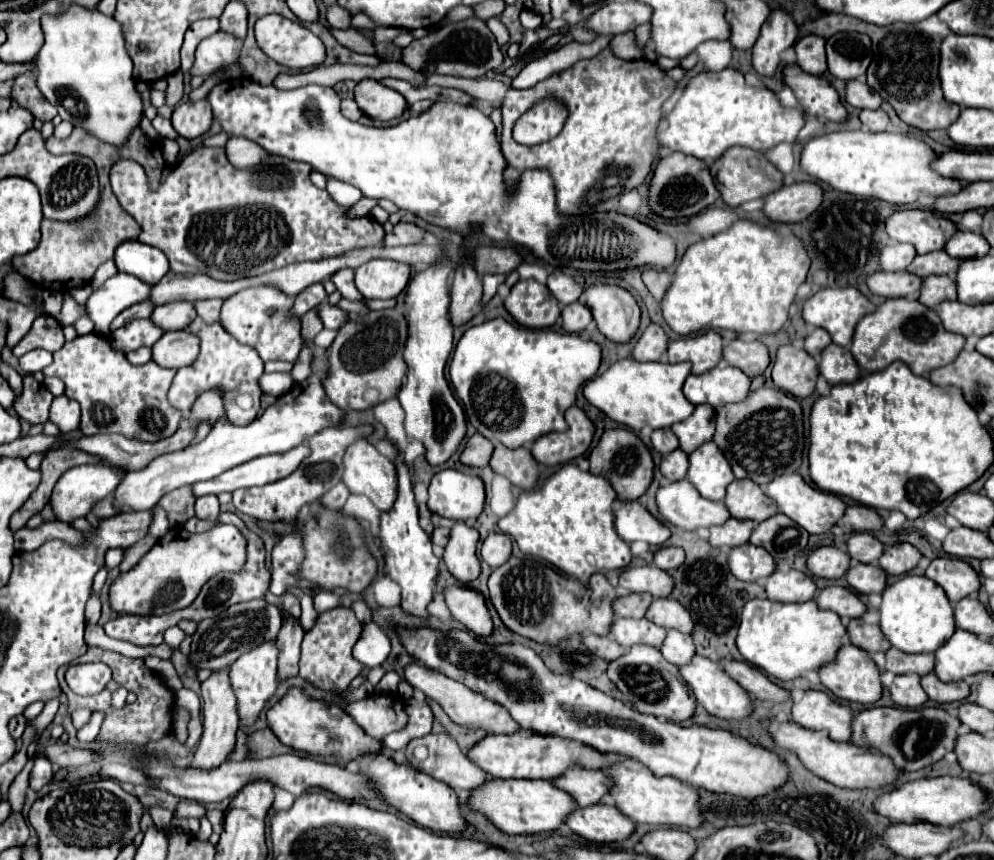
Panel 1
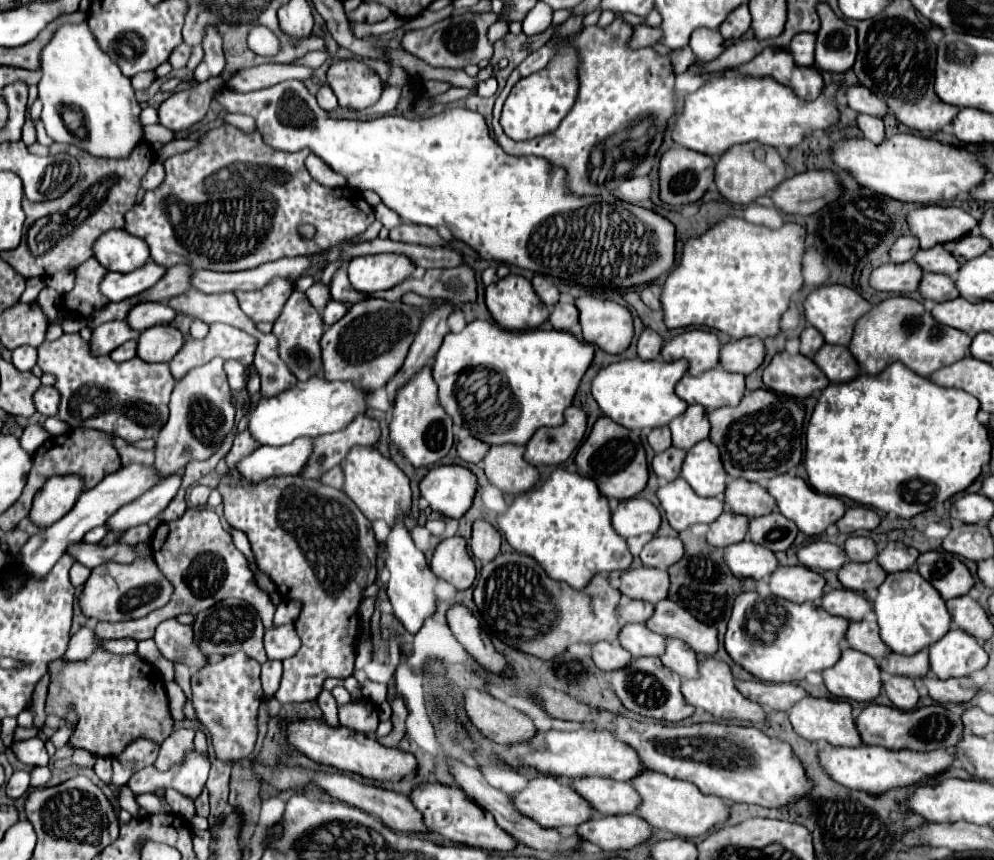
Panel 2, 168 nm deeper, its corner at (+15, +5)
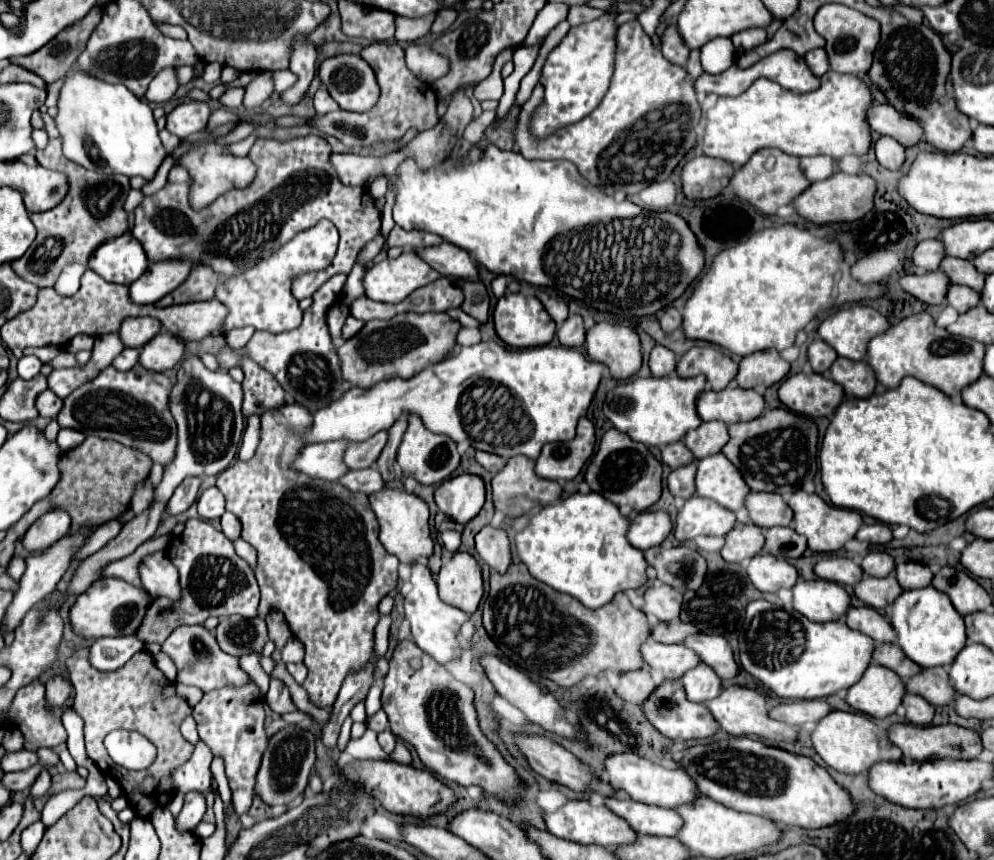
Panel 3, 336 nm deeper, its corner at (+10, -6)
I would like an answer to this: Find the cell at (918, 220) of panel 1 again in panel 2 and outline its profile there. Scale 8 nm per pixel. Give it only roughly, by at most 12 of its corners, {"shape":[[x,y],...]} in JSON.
{"shape":[[919,207],[905,215],[921,249],[977,227],[957,207]]}

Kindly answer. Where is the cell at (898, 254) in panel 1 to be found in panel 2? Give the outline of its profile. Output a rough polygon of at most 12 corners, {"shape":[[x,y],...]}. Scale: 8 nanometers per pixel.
{"shape":[[911,235],[899,237],[889,249],[889,261],[905,263],[919,249]]}

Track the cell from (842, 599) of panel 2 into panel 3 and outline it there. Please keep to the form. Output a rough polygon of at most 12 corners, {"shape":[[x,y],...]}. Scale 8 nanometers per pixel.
{"shape":[[850,608],[846,624],[878,644],[894,644],[894,628],[874,608]]}

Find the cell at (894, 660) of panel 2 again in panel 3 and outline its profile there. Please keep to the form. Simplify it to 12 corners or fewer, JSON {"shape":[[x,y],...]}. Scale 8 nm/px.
{"shape":[[942,666],[926,668],[906,682],[934,706],[950,706],[956,690]]}

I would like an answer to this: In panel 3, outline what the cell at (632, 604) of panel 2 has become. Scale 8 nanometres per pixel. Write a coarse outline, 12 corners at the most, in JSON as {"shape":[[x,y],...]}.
{"shape":[[660,624],[652,638],[662,644],[682,644],[698,634],[694,624]]}

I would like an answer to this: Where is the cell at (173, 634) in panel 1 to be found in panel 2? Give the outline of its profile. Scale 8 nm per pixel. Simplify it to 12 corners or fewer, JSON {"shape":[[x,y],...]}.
{"shape":[[175,619],[163,621],[155,643],[169,661],[193,669],[205,655],[193,643],[193,629]]}

